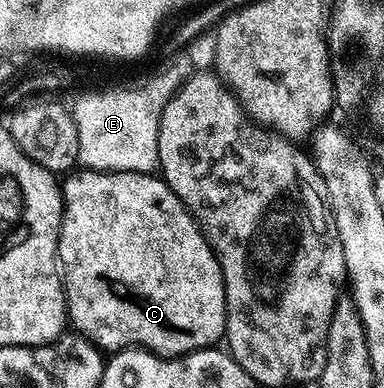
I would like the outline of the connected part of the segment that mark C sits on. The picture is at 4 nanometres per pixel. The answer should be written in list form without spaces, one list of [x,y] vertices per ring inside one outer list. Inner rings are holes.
[[[76,169],[71,172],[63,180],[62,190],[64,193],[64,216],[62,217],[62,225],[60,226],[60,249],[58,252],[58,262],[62,268],[62,278],[64,281],[64,297],[68,300],[68,317],[71,326],[75,328],[79,334],[83,335],[84,338],[89,339],[91,343],[95,343],[100,348],[101,352],[104,353],[115,353],[131,348],[135,345],[137,348],[145,351],[150,351],[154,355],[161,357],[179,357],[181,355],[189,355],[192,351],[207,351],[215,348],[216,343],[225,338],[226,335],[226,289],[224,288],[224,282],[222,281],[222,269],[218,265],[218,261],[214,257],[214,253],[210,249],[210,245],[204,239],[204,234],[201,233],[200,227],[196,223],[195,219],[192,218],[192,214],[188,212],[182,205],[182,201],[179,197],[169,189],[167,183],[164,182],[163,178],[159,174],[146,172],[128,172],[128,171],[91,171],[87,169]]]

